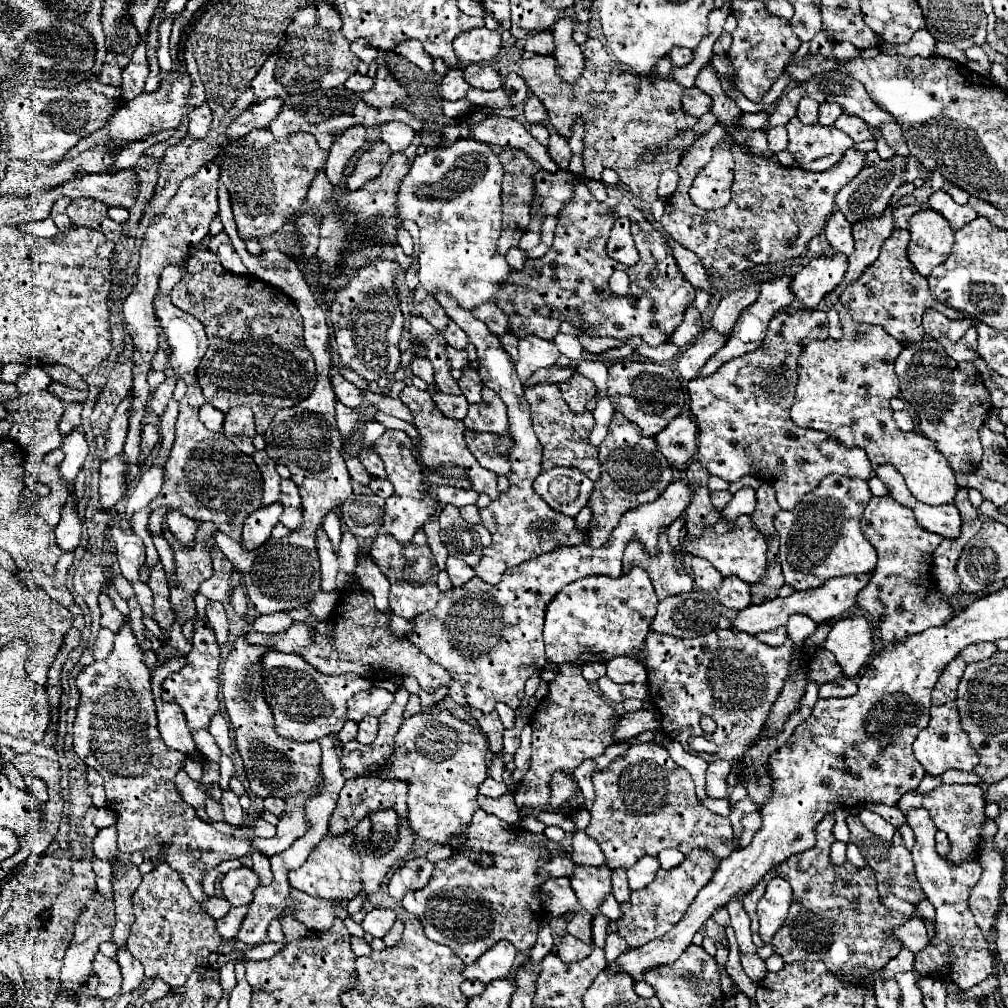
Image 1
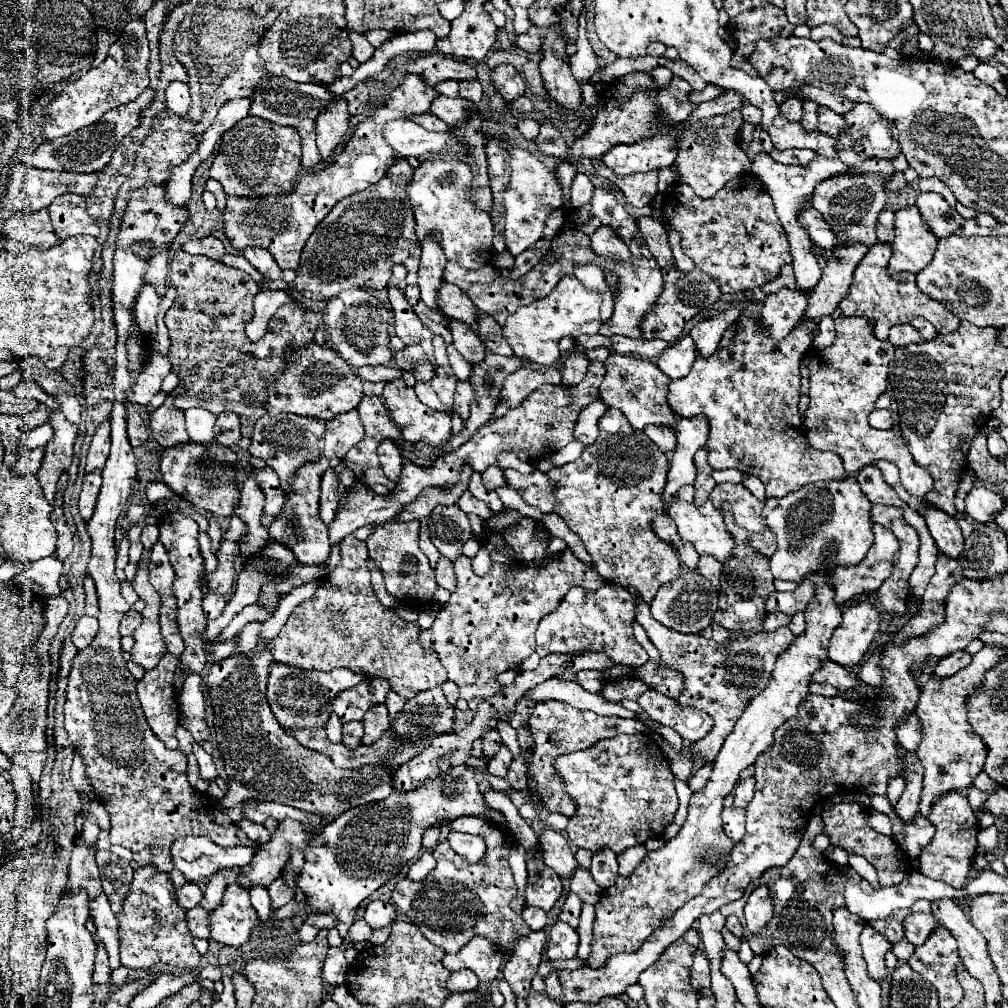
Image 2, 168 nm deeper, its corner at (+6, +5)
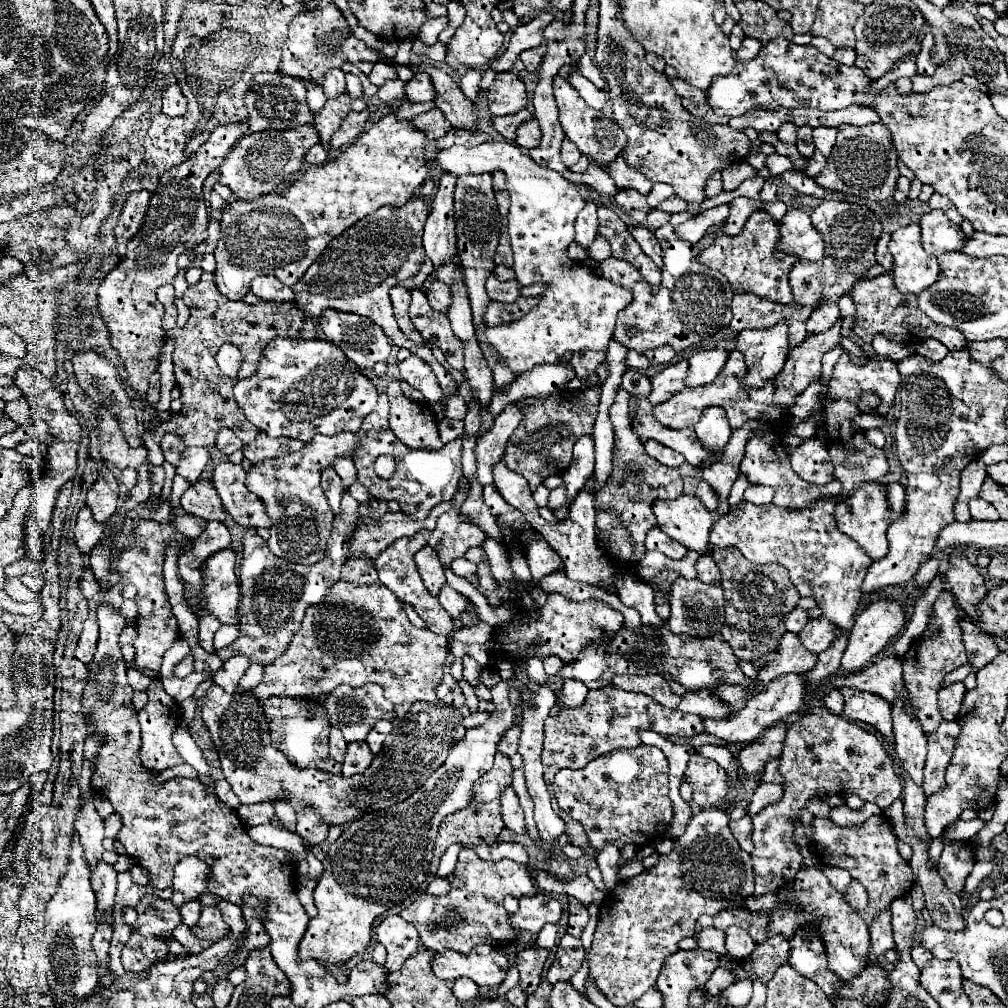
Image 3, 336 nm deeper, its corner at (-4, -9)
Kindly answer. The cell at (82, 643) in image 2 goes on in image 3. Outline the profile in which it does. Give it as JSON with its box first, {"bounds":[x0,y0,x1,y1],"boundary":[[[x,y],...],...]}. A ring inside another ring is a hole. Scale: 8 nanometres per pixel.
{"bounds":[76,619,98,665],"boundary":[[[96,619],[84,621],[82,633],[80,633],[80,639],[78,639],[78,647],[76,647],[76,659],[82,661],[84,665],[92,663],[92,657],[94,657],[94,651],[96,651],[96,635],[98,635]]]}

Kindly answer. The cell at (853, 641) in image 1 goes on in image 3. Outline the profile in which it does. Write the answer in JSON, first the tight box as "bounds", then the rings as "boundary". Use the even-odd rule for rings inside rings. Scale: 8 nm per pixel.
{"bounds":[842,599,906,673],"boundary":[[[880,599],[880,601],[874,601],[870,603],[856,619],[852,631],[850,631],[850,637],[848,637],[848,645],[846,645],[846,651],[842,655],[842,671],[846,673],[854,673],[858,669],[862,669],[866,663],[870,663],[870,659],[874,655],[878,655],[884,645],[888,641],[892,641],[906,625],[906,611],[904,607],[898,603],[898,601],[892,601],[892,599]]]}

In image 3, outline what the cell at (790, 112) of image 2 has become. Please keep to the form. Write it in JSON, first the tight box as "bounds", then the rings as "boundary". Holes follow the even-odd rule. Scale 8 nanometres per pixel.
{"bounds":[778,123,796,143],"boundary":[[[784,123],[778,131],[778,139],[784,141],[784,143],[796,143],[796,125]]]}

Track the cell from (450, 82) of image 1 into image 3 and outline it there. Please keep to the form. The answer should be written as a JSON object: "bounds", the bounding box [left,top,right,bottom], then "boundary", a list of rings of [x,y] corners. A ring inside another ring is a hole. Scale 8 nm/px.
{"bounds":[214,115,428,301],"boundary":[[[384,115],[372,129],[334,155],[322,167],[310,167],[290,187],[262,195],[256,201],[230,201],[222,209],[220,239],[214,249],[218,291],[240,301],[256,275],[274,275],[292,287],[322,255],[324,247],[378,207],[402,207],[428,175],[426,139],[410,121]]]}

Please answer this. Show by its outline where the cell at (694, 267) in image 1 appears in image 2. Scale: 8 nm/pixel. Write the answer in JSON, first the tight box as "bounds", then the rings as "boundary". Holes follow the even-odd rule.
{"bounds":[638,217,676,267],"boundary":[[[640,217],[638,219],[638,229],[640,229],[642,237],[646,239],[646,245],[652,251],[652,255],[656,257],[658,265],[660,267],[674,267],[676,261],[674,261],[670,243],[668,243],[666,227],[652,217]]]}

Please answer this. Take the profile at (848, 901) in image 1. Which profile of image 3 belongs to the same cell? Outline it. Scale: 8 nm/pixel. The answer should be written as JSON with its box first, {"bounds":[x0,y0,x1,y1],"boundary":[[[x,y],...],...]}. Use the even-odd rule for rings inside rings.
{"bounds":[790,927,840,999],"boundary":[[[802,927],[794,939],[790,939],[790,965],[800,975],[812,979],[820,985],[820,989],[832,999],[836,993],[836,985],[840,979],[836,973],[828,969],[828,961],[824,955],[824,943],[820,943],[820,935],[812,931],[812,927]]]}

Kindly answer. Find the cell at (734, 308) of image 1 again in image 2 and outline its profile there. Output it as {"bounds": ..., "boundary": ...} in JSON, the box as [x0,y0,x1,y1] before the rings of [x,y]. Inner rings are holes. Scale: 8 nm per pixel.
{"bounds":[690,309,740,357],"boundary":[[[726,309],[710,319],[704,319],[690,331],[702,357],[710,357],[718,349],[722,333],[728,329],[728,325],[738,321],[738,317],[740,317],[740,309]]]}

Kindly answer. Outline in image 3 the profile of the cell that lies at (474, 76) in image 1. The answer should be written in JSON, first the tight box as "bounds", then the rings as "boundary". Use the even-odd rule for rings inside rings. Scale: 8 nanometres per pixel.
{"bounds":[404,73,434,103],"boundary":[[[416,73],[406,85],[404,85],[404,93],[408,97],[408,101],[412,103],[426,103],[434,99],[434,91],[432,91],[432,83],[428,79],[426,73]]]}

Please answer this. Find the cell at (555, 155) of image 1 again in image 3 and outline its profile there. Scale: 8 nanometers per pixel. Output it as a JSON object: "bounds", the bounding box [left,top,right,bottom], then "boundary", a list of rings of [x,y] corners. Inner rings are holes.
{"bounds":[562,137,580,167],"boundary":[[[564,137],[564,141],[562,141],[562,163],[564,163],[566,167],[570,167],[570,165],[574,165],[578,159],[580,159],[580,151],[576,151],[576,145],[574,145],[570,139]]]}

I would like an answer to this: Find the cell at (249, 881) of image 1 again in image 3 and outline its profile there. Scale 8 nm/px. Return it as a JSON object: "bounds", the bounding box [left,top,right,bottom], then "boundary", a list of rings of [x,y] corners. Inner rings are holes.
{"bounds":[192,907,228,941],"boundary":[[[204,907],[200,921],[192,927],[192,933],[198,939],[218,941],[222,935],[228,933],[228,927],[226,927],[222,914],[216,907]]]}

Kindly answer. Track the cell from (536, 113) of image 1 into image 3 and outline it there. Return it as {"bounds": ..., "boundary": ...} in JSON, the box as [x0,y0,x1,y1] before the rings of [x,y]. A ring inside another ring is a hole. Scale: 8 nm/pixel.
{"bounds":[490,109,532,141],"boundary":[[[520,109],[518,113],[512,113],[512,115],[504,115],[504,117],[490,117],[492,121],[492,127],[508,141],[514,141],[516,137],[516,127],[524,121],[532,119],[532,111],[530,109]]]}

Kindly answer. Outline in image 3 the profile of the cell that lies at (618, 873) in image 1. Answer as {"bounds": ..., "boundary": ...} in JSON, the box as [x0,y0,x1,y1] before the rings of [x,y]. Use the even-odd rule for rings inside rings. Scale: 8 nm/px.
{"bounds":[596,843,620,889],"boundary":[[[606,843],[604,849],[600,851],[600,857],[596,859],[608,889],[616,887],[616,883],[620,881],[618,879],[618,859],[620,859],[620,851],[618,851],[618,847],[614,843]]]}

